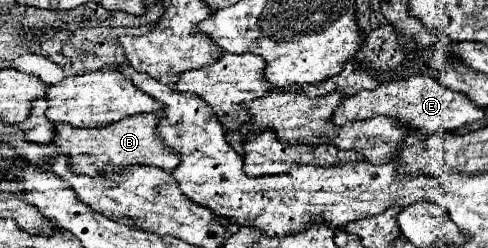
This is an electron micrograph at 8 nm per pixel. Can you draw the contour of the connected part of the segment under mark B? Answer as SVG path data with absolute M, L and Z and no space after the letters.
M139 113L131 117L123 117L115 123L105 123L99 127L79 129L71 125L55 125L55 151L63 151L65 155L71 153L75 167L83 171L85 175L95 175L95 171L101 171L103 165L111 163L115 167L129 167L129 165L153 165L161 167L165 171L173 171L179 165L179 155L163 145L163 139L159 137L159 113Z

